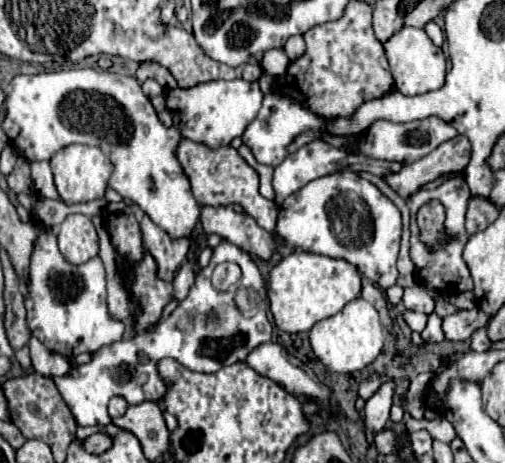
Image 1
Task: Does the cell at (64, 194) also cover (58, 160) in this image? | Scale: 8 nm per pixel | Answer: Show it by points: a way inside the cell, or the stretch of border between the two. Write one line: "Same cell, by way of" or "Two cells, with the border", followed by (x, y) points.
Same cell, by way of (67, 194), (71, 181)

